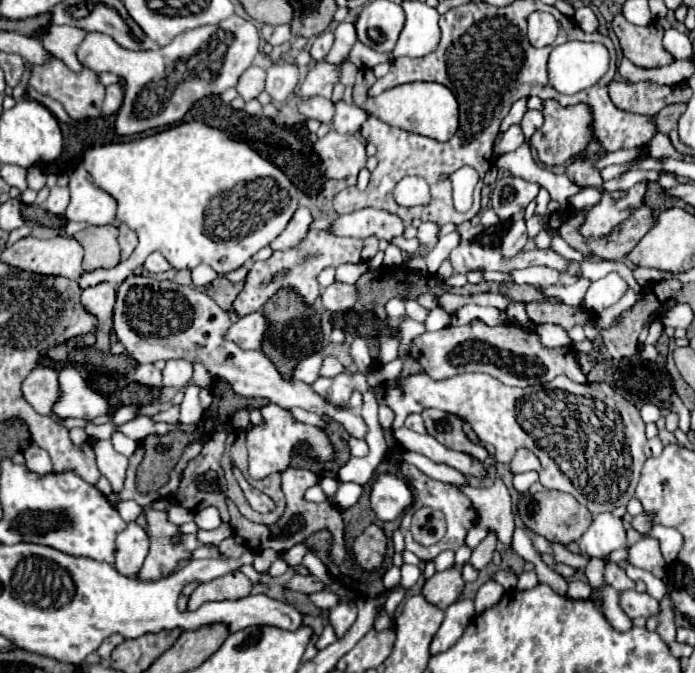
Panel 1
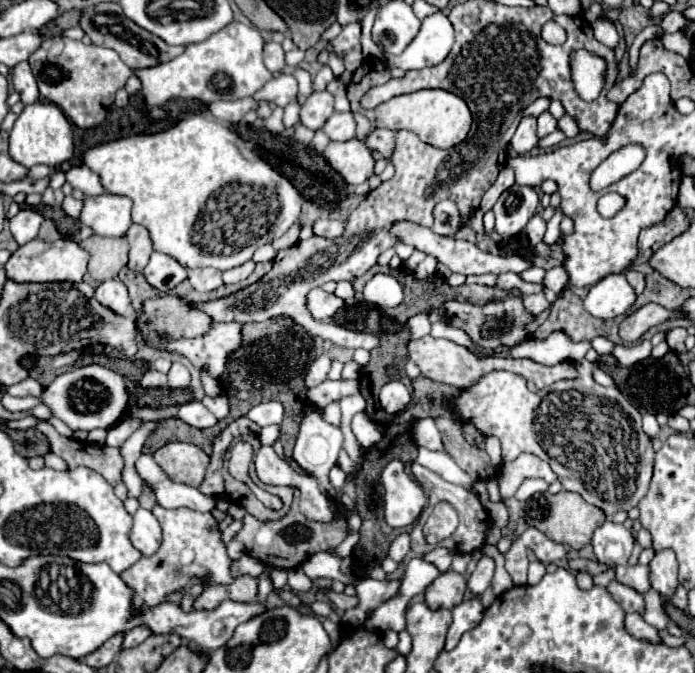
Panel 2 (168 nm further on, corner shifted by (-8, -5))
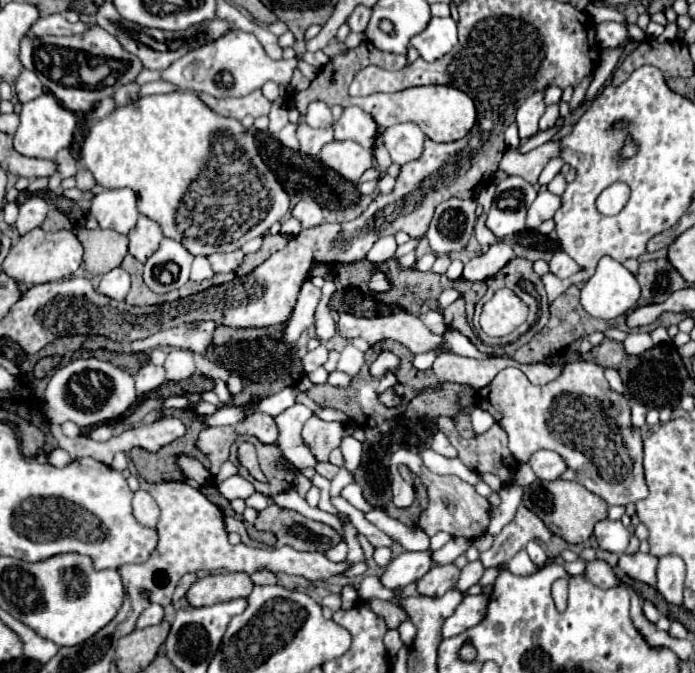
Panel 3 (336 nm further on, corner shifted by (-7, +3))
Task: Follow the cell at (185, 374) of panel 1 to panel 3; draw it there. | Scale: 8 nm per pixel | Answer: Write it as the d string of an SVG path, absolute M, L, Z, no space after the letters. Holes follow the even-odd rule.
M171 350L165 360L165 372L167 380L185 380L193 376L195 372L193 354L189 350Z

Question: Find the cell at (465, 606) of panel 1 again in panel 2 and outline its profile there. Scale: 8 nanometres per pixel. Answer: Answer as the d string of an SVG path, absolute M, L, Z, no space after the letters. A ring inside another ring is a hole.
M470 598L470 600L464 600L458 606L454 606L452 616L454 616L454 620L448 628L446 650L452 650L464 632L468 632L480 624L480 620L484 616L484 606L482 606L480 598Z

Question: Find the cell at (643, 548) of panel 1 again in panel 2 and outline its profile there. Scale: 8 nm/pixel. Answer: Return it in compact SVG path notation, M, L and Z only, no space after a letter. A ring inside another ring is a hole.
M672 550L666 552L658 552L654 556L654 560L650 562L650 570L652 570L652 588L662 594L662 598L672 598L672 594L678 588L678 560L674 556Z

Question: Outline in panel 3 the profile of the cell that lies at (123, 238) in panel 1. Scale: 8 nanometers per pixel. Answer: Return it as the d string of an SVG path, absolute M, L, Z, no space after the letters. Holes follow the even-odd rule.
M139 216L135 228L129 232L129 254L139 262L145 262L157 248L163 238L163 232L157 222L147 216Z

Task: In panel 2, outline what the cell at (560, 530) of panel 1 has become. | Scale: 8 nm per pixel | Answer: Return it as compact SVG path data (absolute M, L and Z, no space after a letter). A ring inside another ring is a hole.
M536 492L524 506L524 520L526 520L526 524L544 532L550 540L554 540L558 544L566 544L574 550L580 550L582 546L586 546L592 540L594 530L606 520L606 516L598 506L588 504L576 492L558 492L558 494ZM546 508L548 508L548 516L546 516Z

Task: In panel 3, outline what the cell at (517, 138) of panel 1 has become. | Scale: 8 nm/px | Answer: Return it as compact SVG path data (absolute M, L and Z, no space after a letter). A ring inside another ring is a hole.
M535 92L525 100L525 104L517 110L517 128L519 128L519 138L527 140L539 132L537 122L541 114L545 112L543 104L543 92Z

